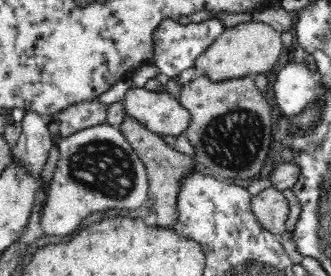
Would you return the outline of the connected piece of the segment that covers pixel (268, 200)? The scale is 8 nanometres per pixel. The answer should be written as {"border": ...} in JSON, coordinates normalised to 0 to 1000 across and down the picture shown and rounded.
{"border":[[[807,681],[761,717],[761,761],[789,822],[825,851],[855,855],[870,841],[867,804],[879,772],[861,699],[834,681]]]}

